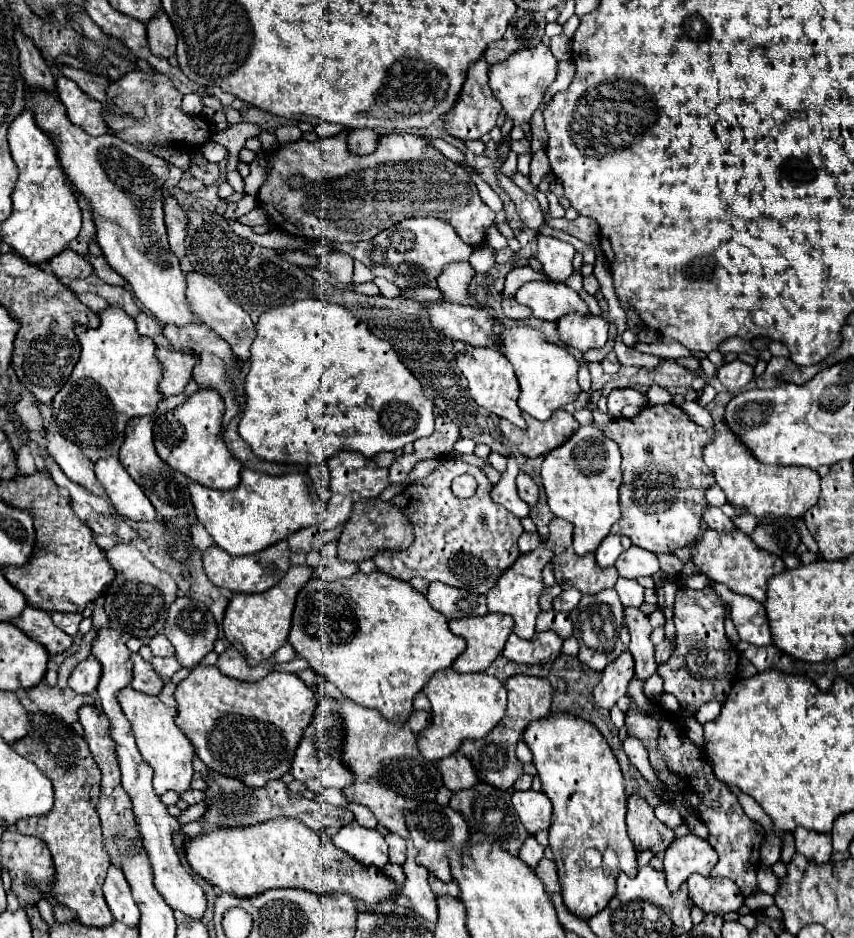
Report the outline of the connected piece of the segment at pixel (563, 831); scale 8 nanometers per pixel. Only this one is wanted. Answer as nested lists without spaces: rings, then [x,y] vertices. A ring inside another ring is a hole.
[[[551,713],[545,719],[533,721],[525,729],[523,739],[533,753],[533,765],[543,783],[543,793],[553,803],[549,847],[555,855],[563,903],[575,917],[587,921],[607,907],[615,895],[619,873],[625,871],[635,877],[639,871],[637,851],[625,825],[627,795],[621,767],[601,731],[585,719],[569,713]],[[587,849],[597,849],[601,859],[607,849],[615,851],[617,865],[609,867],[601,861],[599,867],[589,867],[585,861]]]

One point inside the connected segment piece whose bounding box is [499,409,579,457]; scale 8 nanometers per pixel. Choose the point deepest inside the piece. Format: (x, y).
(540, 437)

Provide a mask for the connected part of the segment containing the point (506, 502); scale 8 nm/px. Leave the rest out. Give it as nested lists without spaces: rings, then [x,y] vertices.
[[[511,457],[507,459],[509,465],[507,465],[507,471],[501,475],[501,481],[493,487],[491,491],[491,497],[495,503],[503,505],[507,511],[511,511],[515,517],[523,519],[529,515],[531,507],[517,495],[517,489],[515,489],[515,477],[519,473],[519,465],[517,461]]]

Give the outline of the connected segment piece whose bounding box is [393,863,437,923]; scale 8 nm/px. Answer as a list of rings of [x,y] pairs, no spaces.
[[[405,863],[405,881],[397,885],[395,903],[403,907],[411,907],[415,913],[423,915],[427,921],[437,921],[437,901],[433,891],[429,889],[429,871],[419,863]]]

